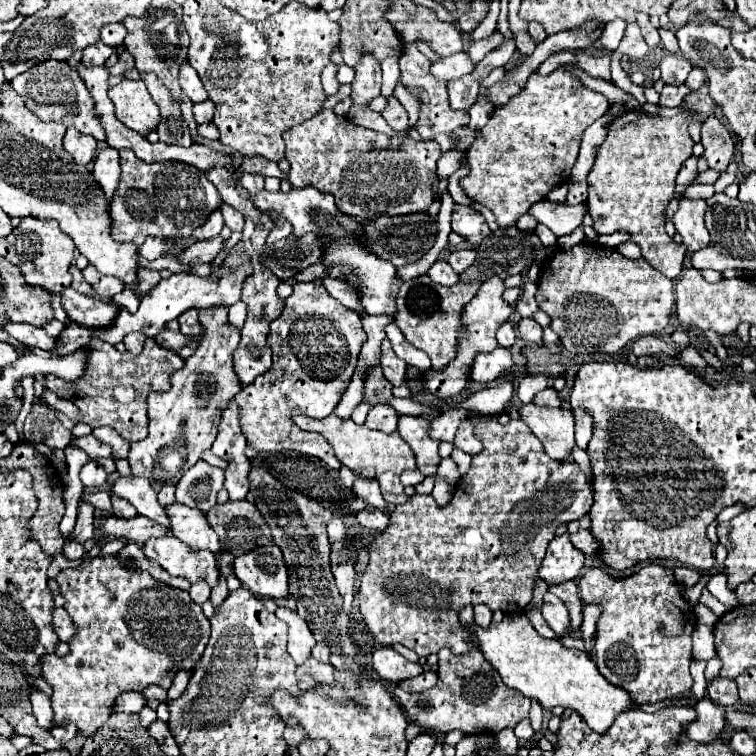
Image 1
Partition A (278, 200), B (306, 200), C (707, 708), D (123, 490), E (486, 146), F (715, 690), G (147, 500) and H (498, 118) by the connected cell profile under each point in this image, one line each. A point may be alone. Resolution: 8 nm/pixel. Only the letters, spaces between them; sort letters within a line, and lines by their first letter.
A B
C
D G
E H
F

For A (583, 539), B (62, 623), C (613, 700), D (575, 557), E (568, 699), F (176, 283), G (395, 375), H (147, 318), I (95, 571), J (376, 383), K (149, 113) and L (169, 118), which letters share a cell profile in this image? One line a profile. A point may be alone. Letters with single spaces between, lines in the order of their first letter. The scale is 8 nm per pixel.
A
B
C E
D
F H
G
I
J
K
L

